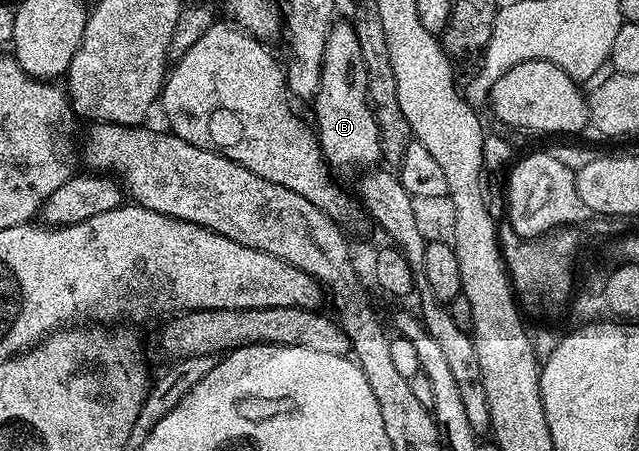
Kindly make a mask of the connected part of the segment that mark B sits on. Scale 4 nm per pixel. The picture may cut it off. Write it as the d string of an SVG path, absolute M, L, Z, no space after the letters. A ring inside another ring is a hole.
M335 19L326 34L322 77L318 93L312 98L313 104L314 120L318 123L318 144L331 169L350 168L353 164L374 166L382 160L380 134L368 98L367 67L364 66L356 30L349 19Z

